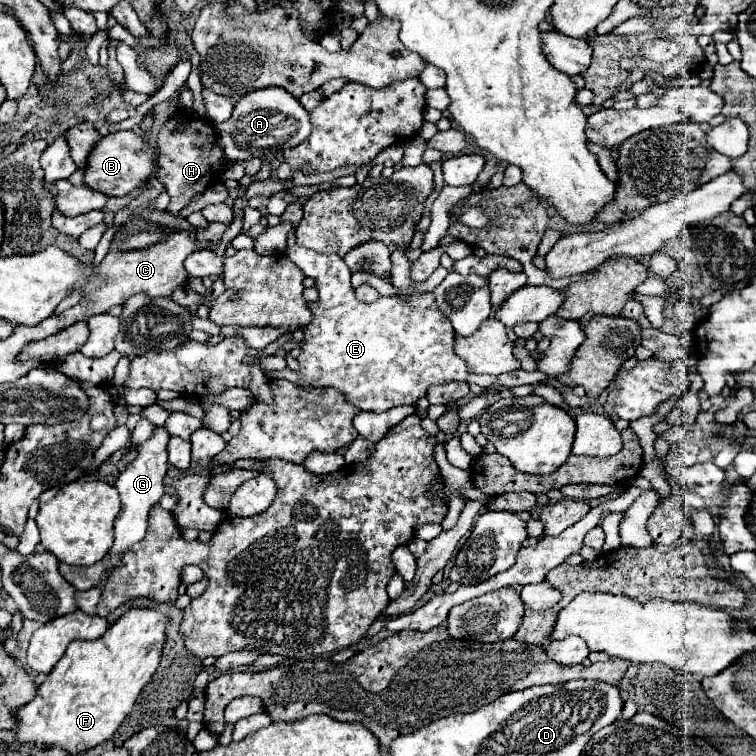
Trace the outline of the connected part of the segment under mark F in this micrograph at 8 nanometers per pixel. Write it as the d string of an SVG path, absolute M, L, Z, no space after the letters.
M131 608L113 626L109 626L107 632L99 640L93 640L93 642L73 640L67 646L67 652L63 654L63 658L47 674L45 682L37 688L35 698L13 712L17 720L17 726L15 726L17 740L21 744L37 744L39 748L61 746L65 752L71 752L71 754L81 754L89 748L95 748L97 744L105 740L111 740L119 724L131 712L139 692L157 670L161 648L165 644L165 626L167 626L167 620L161 612L151 608L149 610Z

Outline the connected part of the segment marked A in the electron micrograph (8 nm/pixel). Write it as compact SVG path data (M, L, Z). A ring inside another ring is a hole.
M275 86L275 88L259 88L243 94L235 104L231 118L223 124L217 124L215 128L227 158L231 162L243 162L253 156L263 158L267 154L279 152L279 148L287 150L301 144L301 140L305 140L311 132L311 122L301 102L283 88Z

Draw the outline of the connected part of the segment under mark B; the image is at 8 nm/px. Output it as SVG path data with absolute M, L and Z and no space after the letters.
M127 130L127 132L107 134L89 152L89 158L83 170L83 184L107 196L125 196L131 190L141 188L145 184L153 166L155 166L153 148L149 148L149 144L141 136L137 136L137 132Z

